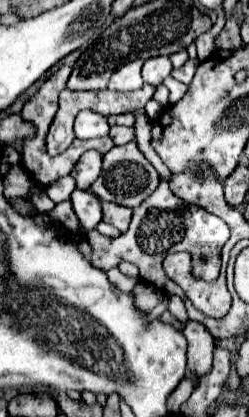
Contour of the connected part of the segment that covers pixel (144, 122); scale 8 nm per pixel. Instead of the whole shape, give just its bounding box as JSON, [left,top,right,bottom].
[135,111,171,175]

